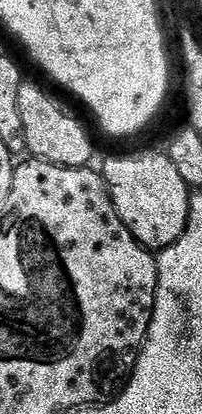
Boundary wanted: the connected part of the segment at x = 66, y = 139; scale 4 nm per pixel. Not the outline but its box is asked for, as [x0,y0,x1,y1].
[20,83,94,169]

